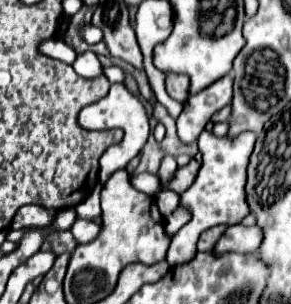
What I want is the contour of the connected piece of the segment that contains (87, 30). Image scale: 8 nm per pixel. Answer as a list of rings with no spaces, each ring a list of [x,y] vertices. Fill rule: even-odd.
[[[86,25],[84,29],[82,29],[82,37],[84,37],[84,41],[86,43],[100,43],[102,41],[102,31],[98,29],[98,27],[92,27],[92,25]]]

